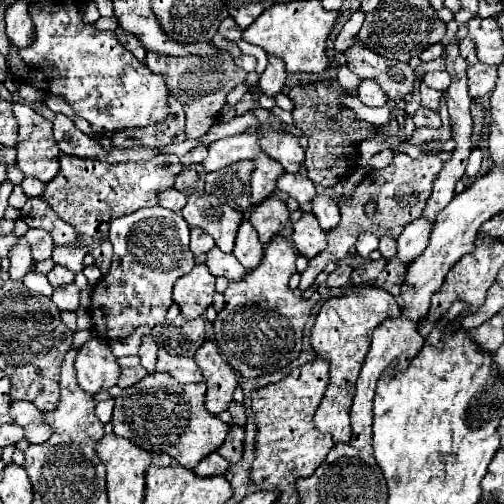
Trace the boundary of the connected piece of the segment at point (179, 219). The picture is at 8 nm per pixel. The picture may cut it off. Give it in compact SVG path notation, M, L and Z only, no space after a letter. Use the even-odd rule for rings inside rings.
M160 205L146 207L140 211L134 211L132 215L124 215L112 221L110 225L110 243L114 247L112 267L110 267L110 273L94 287L92 307L90 307L92 329L98 337L106 341L126 339L128 335L136 331L136 327L142 327L142 325L154 327L158 323L164 323L166 311L172 305L174 283L186 273L190 273L194 267L194 255L188 249L188 241L190 241L190 227L184 221L184 217Z

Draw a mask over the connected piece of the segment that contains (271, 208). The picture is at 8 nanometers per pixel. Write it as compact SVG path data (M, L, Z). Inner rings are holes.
M276 195L256 205L250 215L250 223L258 231L262 245L266 245L274 235L280 235L288 225L288 221L290 221L290 211L286 209L284 201L280 201Z

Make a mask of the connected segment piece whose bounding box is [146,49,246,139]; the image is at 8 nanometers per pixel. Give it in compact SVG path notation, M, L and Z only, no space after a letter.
M148 51L146 55L146 65L154 71L164 75L166 85L170 93L182 103L186 112L186 137L188 139L198 139L204 135L210 127L216 123L220 109L226 103L226 95L246 79L246 71L236 67L232 55L226 51L216 51L216 59L208 57L198 57L198 55L186 55L186 57L170 57L170 55L160 55L156 51Z

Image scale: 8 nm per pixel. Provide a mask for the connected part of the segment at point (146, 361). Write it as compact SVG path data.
M144 337L142 345L140 345L140 351L138 351L138 357L140 357L140 363L146 367L148 373L154 373L154 367L156 367L156 343L152 337Z

